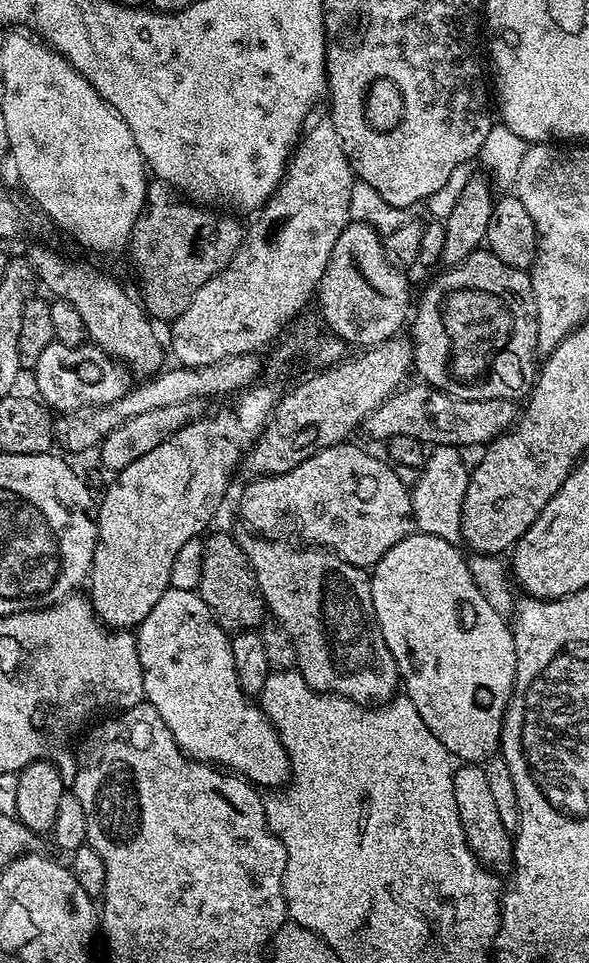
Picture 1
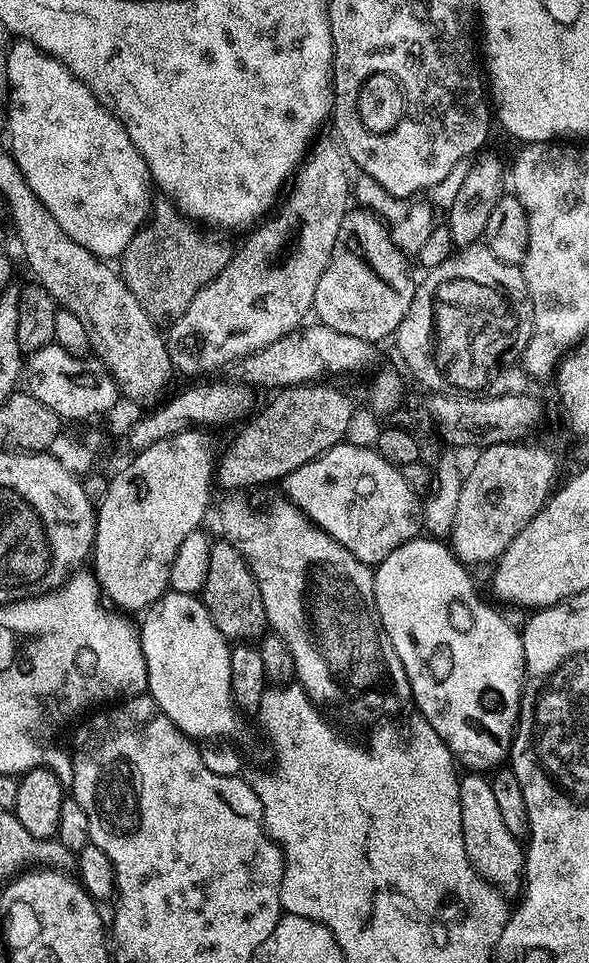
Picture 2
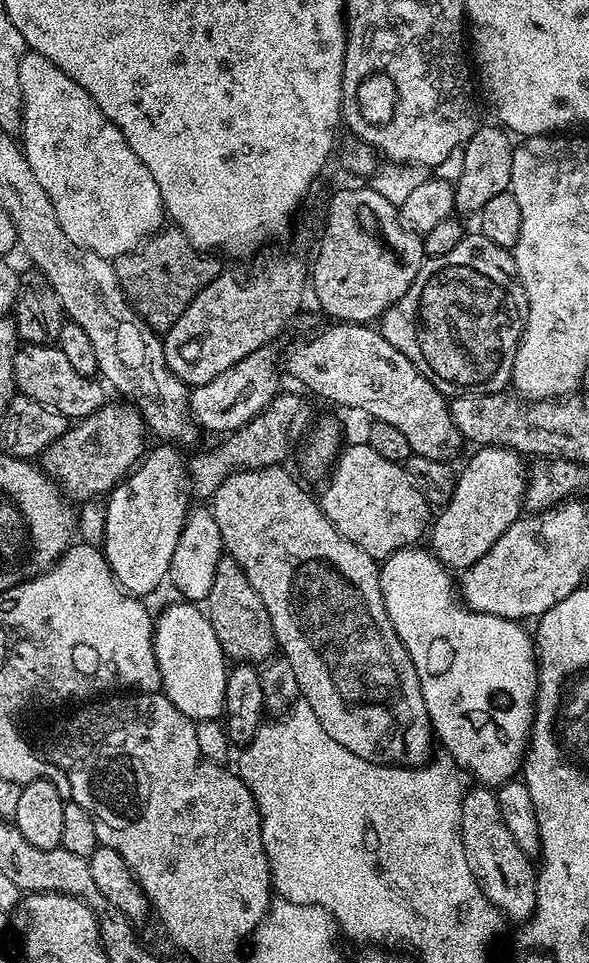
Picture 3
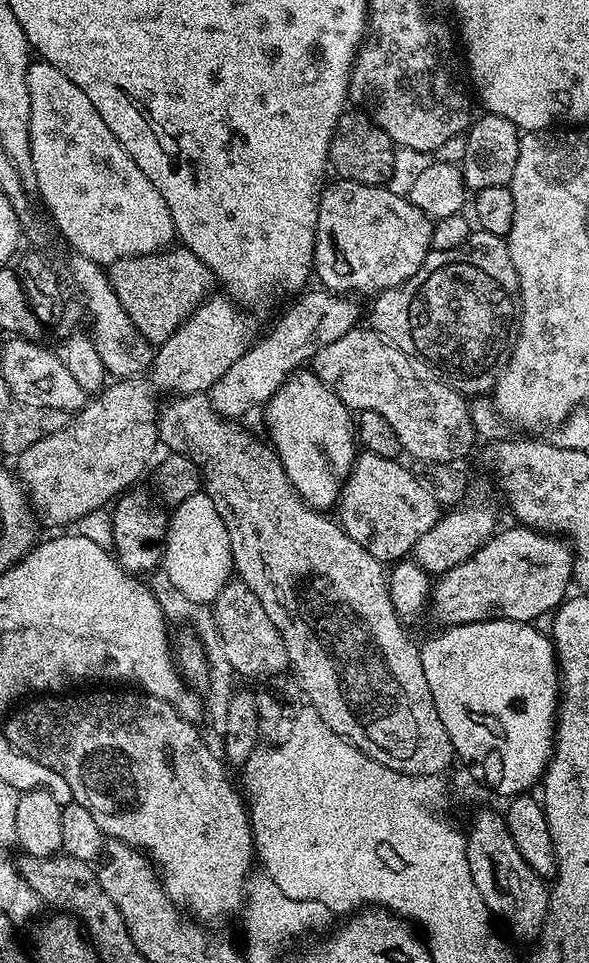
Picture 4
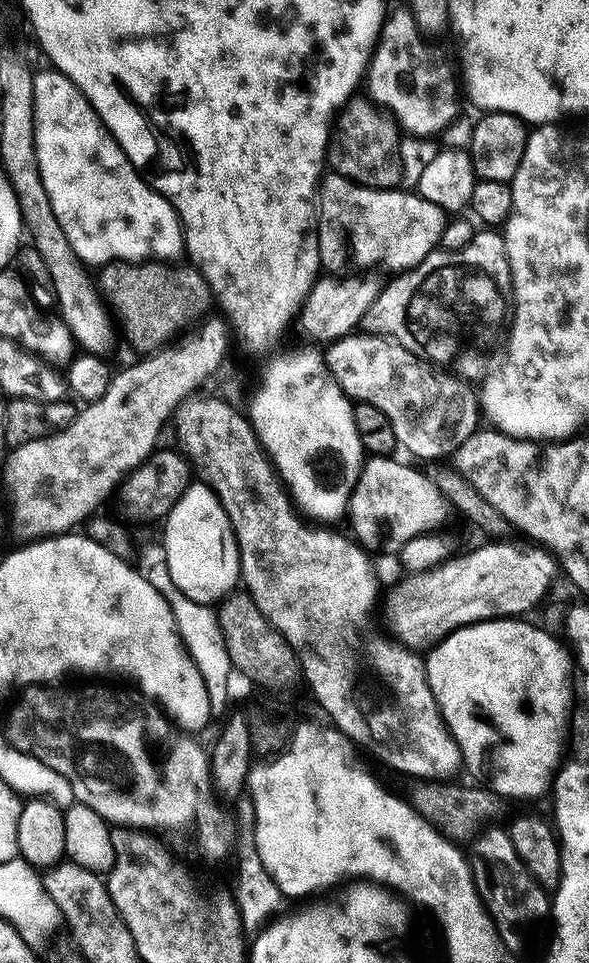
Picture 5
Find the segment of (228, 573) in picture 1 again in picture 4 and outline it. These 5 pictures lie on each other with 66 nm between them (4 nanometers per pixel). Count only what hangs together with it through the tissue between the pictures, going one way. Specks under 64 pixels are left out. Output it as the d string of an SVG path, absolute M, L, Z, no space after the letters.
M230 580L213 601L212 617L220 640L220 650L230 662L235 675L246 678L279 677L289 669L289 655L286 654L285 642L278 633L274 622L267 617L262 602L257 595L241 580Z

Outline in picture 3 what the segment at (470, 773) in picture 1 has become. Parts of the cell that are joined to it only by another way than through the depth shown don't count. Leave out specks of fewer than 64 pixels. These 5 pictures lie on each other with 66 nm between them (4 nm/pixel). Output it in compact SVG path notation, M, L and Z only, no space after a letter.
M472 786L465 791L460 809L460 837L462 850L466 854L466 866L478 882L480 889L490 898L490 902L499 909L501 917L508 916L515 922L526 922L536 909L536 873L533 861L514 842L514 834L502 822L502 810L498 810L498 798L495 791L487 786Z

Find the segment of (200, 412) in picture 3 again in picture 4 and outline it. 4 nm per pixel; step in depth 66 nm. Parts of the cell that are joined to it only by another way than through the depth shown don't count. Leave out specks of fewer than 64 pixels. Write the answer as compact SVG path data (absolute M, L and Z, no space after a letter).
M327 290L319 291L305 291L299 297L301 300L289 306L288 313L273 326L272 330L257 344L255 341L245 348L244 353L234 362L234 366L230 366L230 370L226 370L226 374L222 374L222 378L218 378L218 382L214 382L214 386L208 389L206 395L219 416L244 418L240 416L254 411L256 407L257 411L275 394L281 377L289 370L300 366L295 364L300 364L303 360L311 361L321 348L330 346L330 342L338 342L342 334L351 332L357 327L356 319L359 318L360 312L352 301L355 299Z

